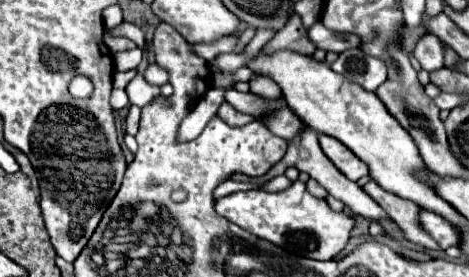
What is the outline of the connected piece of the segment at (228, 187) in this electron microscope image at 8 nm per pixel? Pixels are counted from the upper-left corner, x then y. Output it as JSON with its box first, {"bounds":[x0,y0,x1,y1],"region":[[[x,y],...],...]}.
{"bounds":[215,180,249,198],"region":[[[227,180],[227,182],[219,184],[219,188],[215,190],[215,198],[223,198],[223,196],[233,194],[233,192],[239,192],[239,190],[249,190],[249,184],[247,184],[247,182],[235,182],[235,180]]]}

